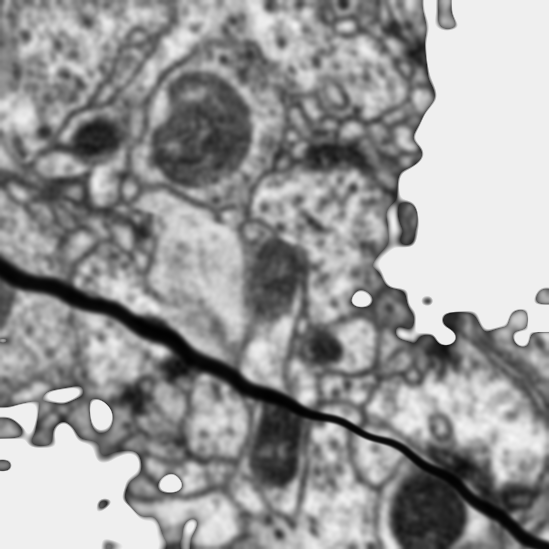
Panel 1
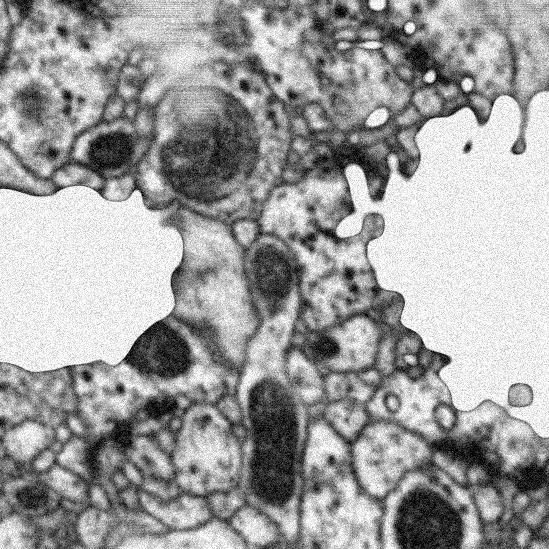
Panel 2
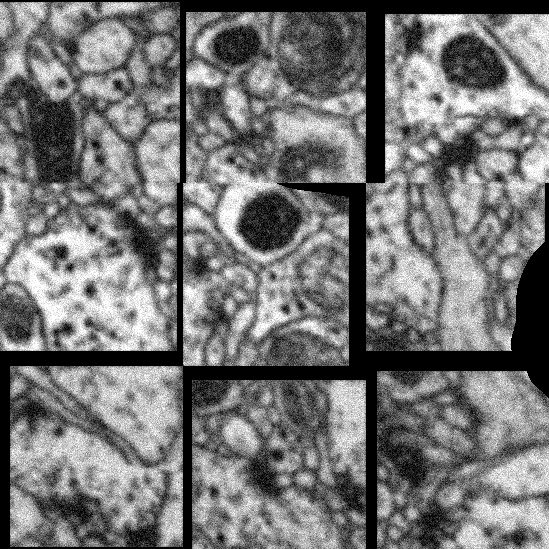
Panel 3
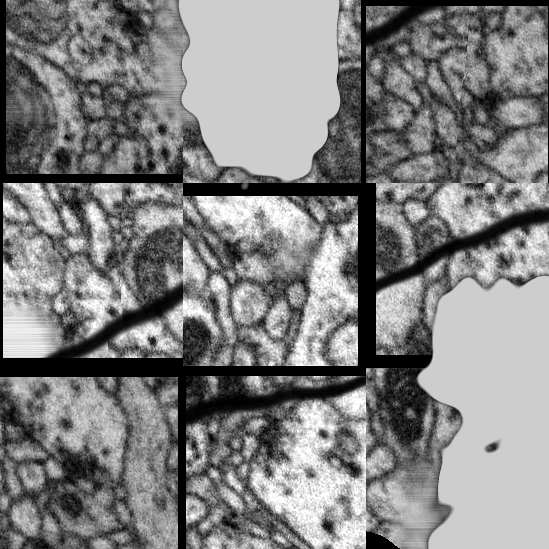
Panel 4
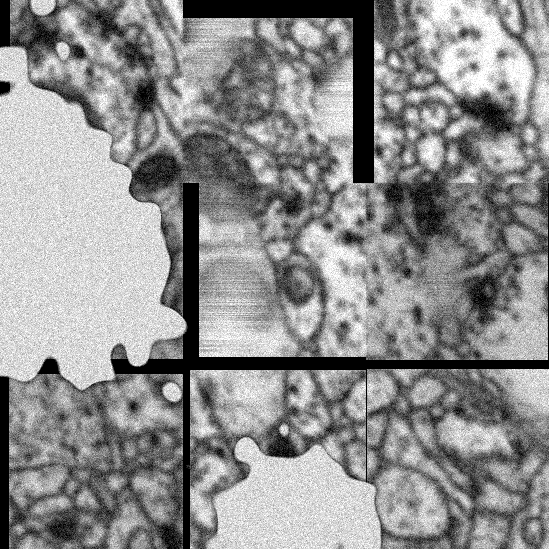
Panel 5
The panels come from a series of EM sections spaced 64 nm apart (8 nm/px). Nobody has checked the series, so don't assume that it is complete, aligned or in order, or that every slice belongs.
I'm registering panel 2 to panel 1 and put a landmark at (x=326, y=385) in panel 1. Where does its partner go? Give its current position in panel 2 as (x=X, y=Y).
(x=327, y=383)

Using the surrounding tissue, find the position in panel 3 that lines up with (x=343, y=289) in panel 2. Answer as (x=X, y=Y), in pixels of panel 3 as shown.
(x=88, y=340)

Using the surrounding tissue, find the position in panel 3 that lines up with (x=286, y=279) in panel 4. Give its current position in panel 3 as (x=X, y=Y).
(x=134, y=525)

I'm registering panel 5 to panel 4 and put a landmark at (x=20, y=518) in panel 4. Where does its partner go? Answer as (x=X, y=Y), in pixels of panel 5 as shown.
(x=423, y=158)

